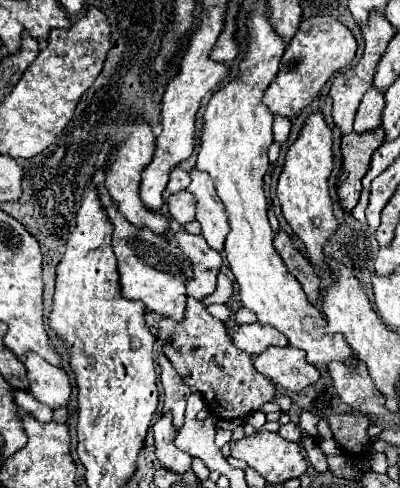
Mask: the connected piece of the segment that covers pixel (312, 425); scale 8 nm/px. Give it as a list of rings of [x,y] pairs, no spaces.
[[[304,410],[304,412],[300,414],[298,422],[300,422],[300,428],[302,428],[306,434],[310,434],[310,436],[318,436],[318,430],[316,430],[318,416],[316,416],[316,414],[312,414],[312,412],[306,412],[306,410]]]

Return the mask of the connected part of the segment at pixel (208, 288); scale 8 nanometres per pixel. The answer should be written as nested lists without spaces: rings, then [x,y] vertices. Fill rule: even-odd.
[[[184,228],[176,232],[174,240],[192,264],[192,278],[188,278],[186,284],[188,296],[202,300],[216,290],[216,274],[222,266],[222,254],[212,250],[202,236],[188,234]]]

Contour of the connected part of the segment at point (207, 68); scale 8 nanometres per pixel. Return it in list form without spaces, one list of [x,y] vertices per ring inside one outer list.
[[[212,10],[210,20],[198,22],[198,28],[190,34],[190,42],[188,42],[188,48],[186,48],[180,64],[178,64],[178,72],[168,82],[166,92],[162,96],[162,134],[158,136],[158,146],[152,156],[152,162],[142,170],[142,182],[140,182],[140,200],[152,212],[160,212],[160,208],[164,204],[162,192],[166,188],[170,170],[176,164],[180,164],[182,160],[186,160],[194,150],[194,122],[196,122],[196,112],[198,112],[200,100],[210,90],[214,90],[220,80],[224,80],[228,76],[228,68],[224,64],[212,62],[208,58],[218,34],[224,26],[224,14],[226,14],[226,10]]]

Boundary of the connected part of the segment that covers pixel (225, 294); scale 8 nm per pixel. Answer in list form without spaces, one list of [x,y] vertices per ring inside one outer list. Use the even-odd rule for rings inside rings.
[[[219,273],[219,291],[215,291],[212,295],[206,297],[202,303],[205,306],[211,304],[226,304],[233,293],[231,280],[223,273]]]

